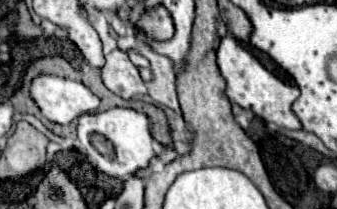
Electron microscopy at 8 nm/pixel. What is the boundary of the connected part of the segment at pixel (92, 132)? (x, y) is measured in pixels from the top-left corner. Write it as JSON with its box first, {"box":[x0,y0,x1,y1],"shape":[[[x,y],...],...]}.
{"box":[77,108,157,178],"shape":[[[111,108],[105,112],[87,112],[77,120],[78,151],[83,154],[93,168],[115,176],[125,178],[149,164],[157,154],[153,138],[149,134],[149,120],[145,114],[139,114],[129,108]]]}

